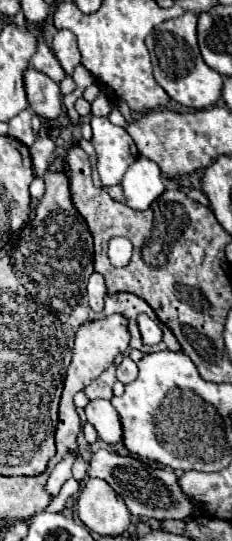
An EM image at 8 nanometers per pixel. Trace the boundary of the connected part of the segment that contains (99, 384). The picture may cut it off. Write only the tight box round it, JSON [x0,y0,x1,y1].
[84,354,124,400]

